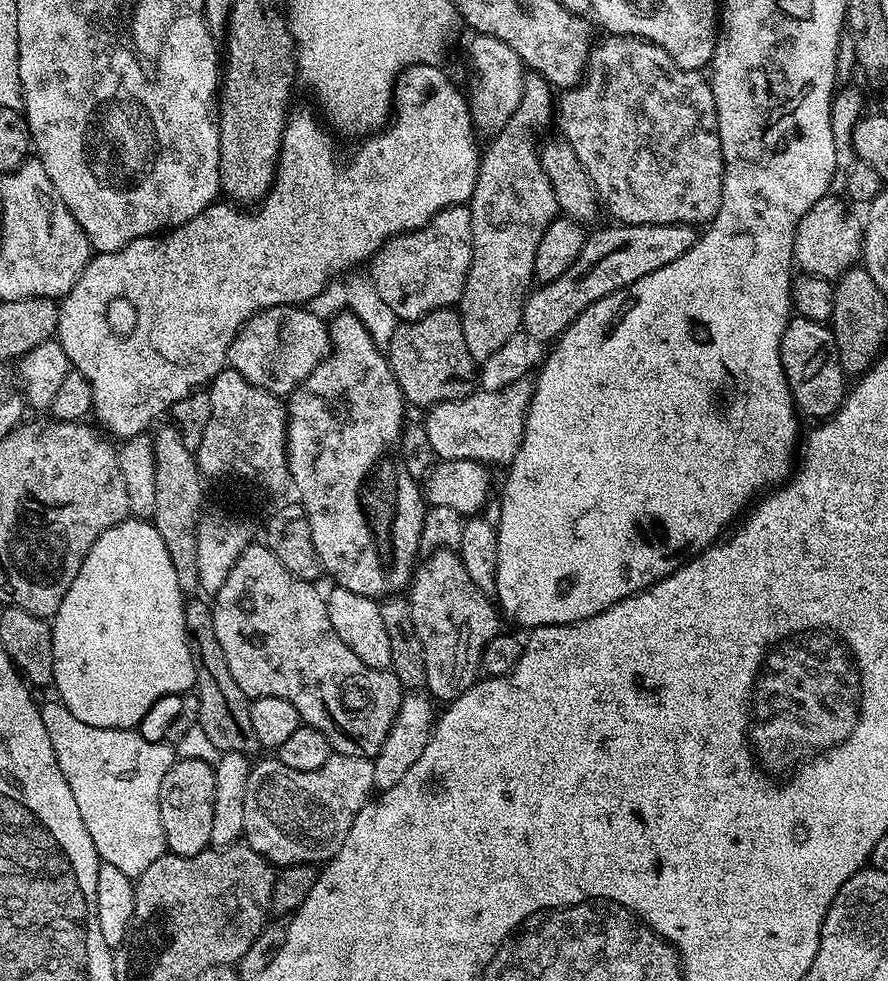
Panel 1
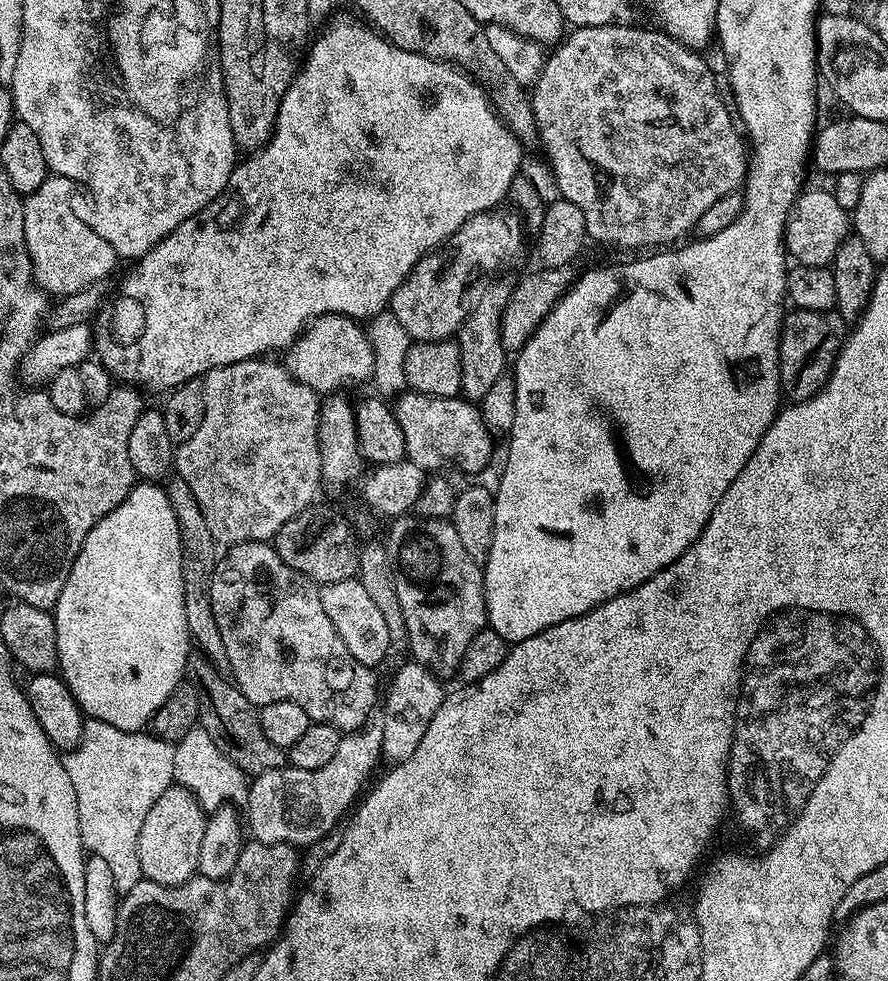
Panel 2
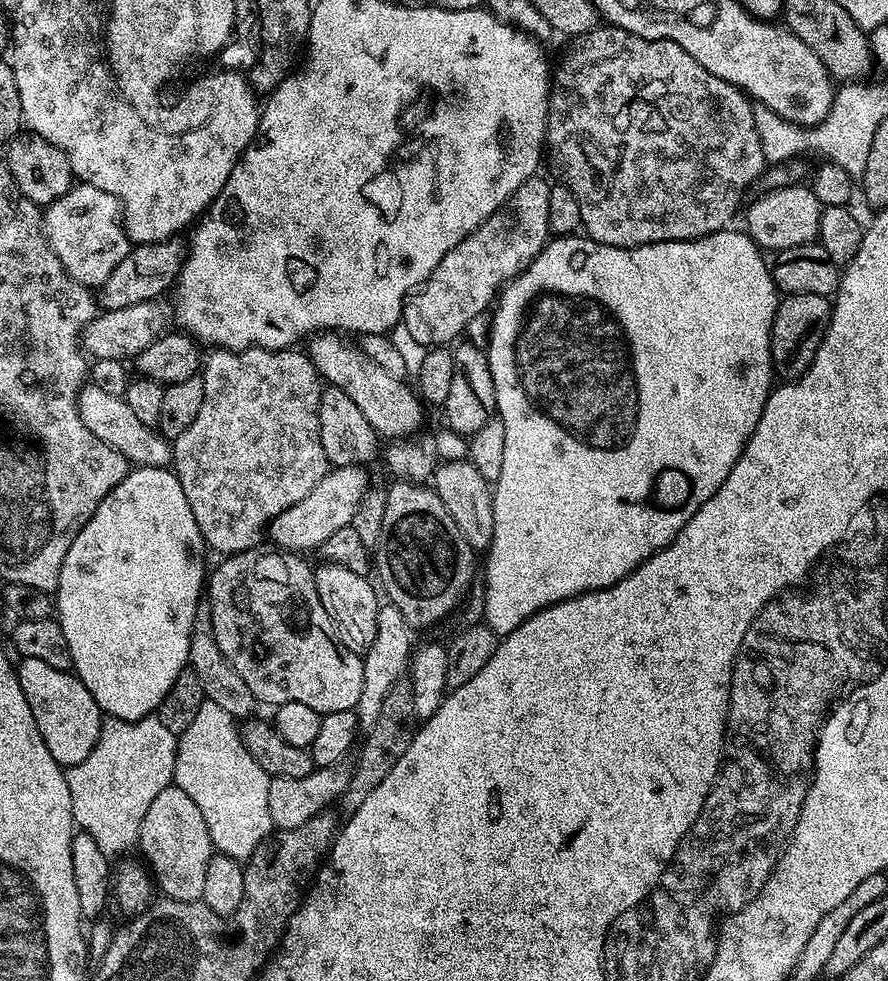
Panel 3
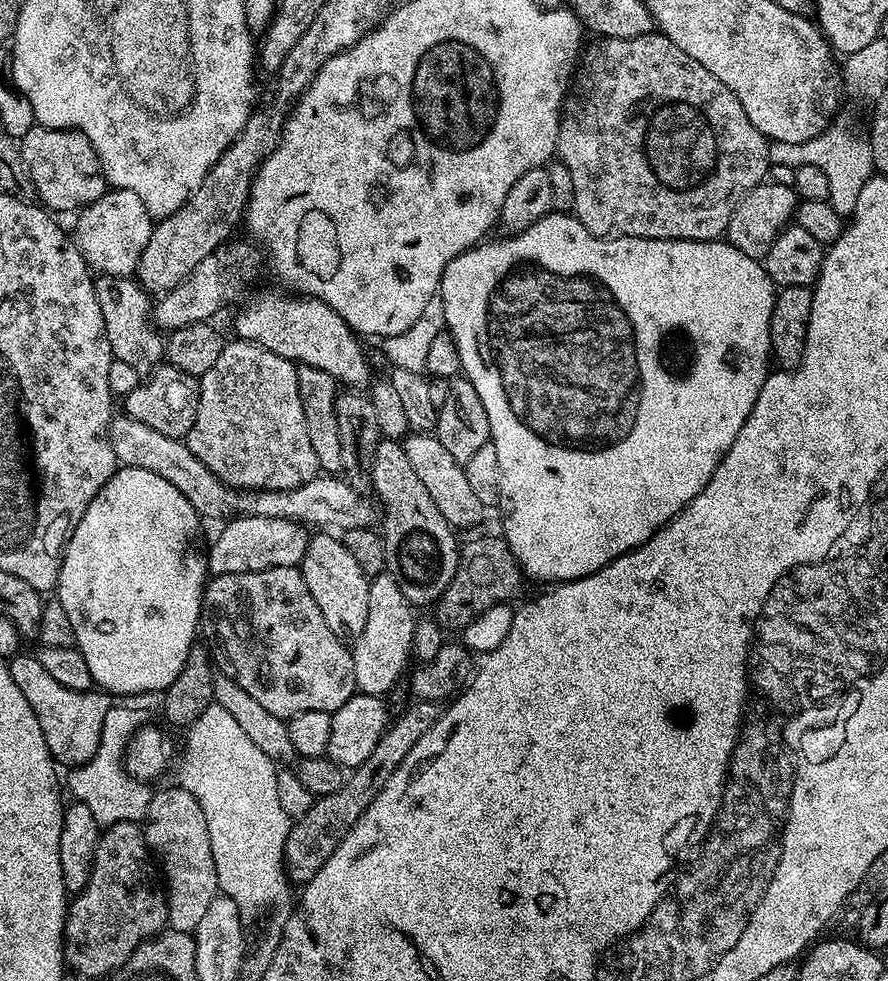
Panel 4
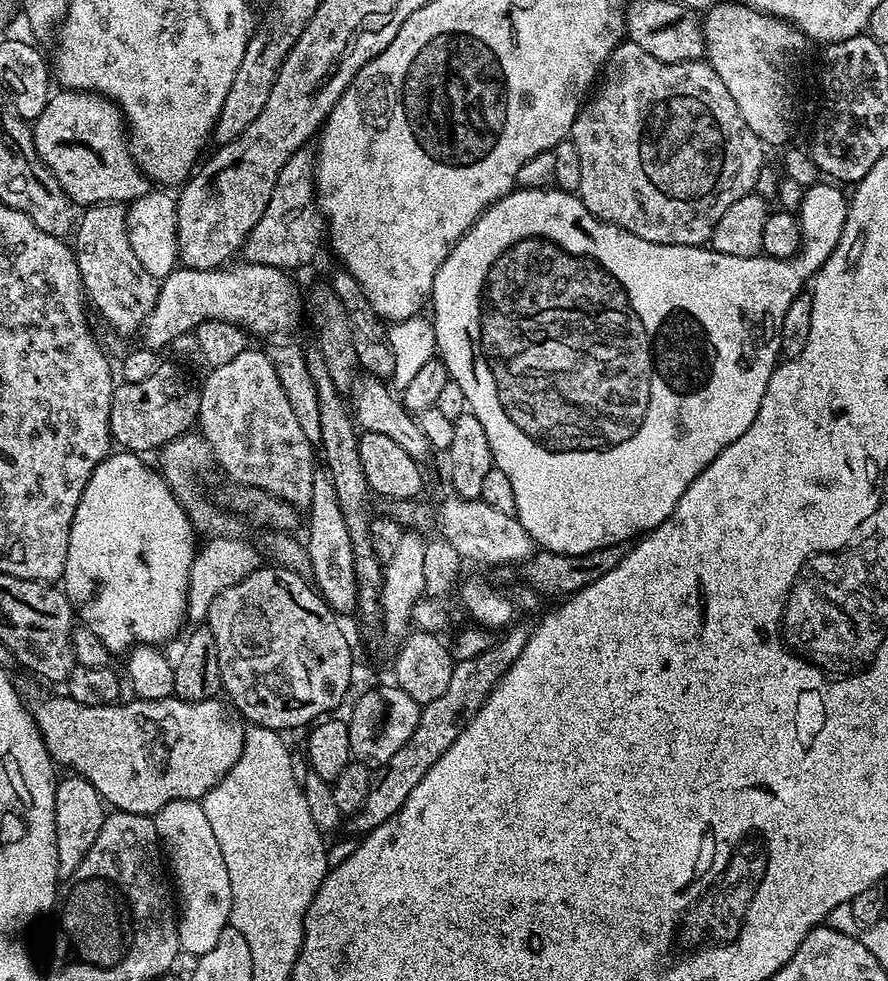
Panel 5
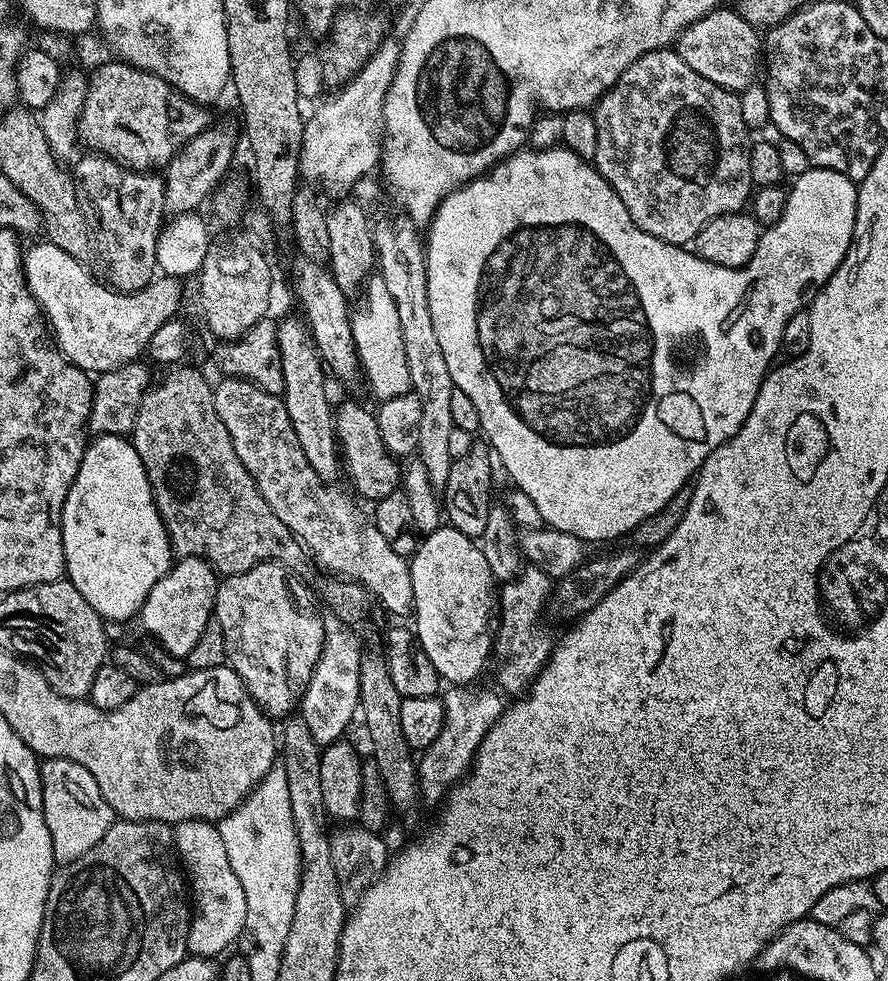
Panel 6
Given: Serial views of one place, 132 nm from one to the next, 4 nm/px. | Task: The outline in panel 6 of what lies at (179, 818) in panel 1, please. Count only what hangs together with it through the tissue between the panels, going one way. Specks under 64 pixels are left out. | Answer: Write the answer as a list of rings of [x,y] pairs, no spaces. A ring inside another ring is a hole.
[[[184,820],[175,825],[176,854],[186,873],[186,884],[190,889],[190,919],[188,922],[187,948],[189,955],[204,959],[215,959],[226,948],[239,941],[246,926],[246,893],[242,890],[242,882],[230,867],[230,858],[226,858],[226,846],[222,842],[219,827],[211,820]]]

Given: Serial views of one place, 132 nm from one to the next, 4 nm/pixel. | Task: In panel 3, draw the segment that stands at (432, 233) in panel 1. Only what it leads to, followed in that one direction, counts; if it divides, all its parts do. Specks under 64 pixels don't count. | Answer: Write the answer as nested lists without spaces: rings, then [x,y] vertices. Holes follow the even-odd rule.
[[[537,174],[522,182],[522,186],[518,186],[518,190],[510,194],[508,203],[494,214],[490,214],[490,218],[486,218],[486,222],[479,224],[469,236],[462,238],[462,242],[458,242],[458,246],[454,246],[454,250],[450,250],[446,258],[442,258],[442,262],[434,266],[430,278],[426,278],[426,282],[405,300],[402,322],[417,342],[422,342],[426,346],[448,346],[459,341],[463,337],[460,335],[467,330],[468,323],[479,312],[487,313],[504,285],[509,284],[518,273],[525,272],[530,262],[534,262],[534,258],[544,249],[550,239],[548,219],[552,184],[544,181],[542,176]]]

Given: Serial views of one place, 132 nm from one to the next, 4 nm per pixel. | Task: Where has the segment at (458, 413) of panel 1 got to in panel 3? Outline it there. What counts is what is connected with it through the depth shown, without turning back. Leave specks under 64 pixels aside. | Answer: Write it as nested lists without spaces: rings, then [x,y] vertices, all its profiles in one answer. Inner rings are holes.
[[[329,330],[313,335],[307,341],[306,355],[312,359],[316,371],[331,387],[342,390],[342,394],[346,394],[346,398],[350,398],[350,402],[362,410],[362,414],[366,414],[366,422],[370,422],[377,437],[415,437],[421,431],[422,401],[419,395],[409,385],[408,389],[404,380],[394,378],[394,374],[386,374],[386,370],[365,356],[355,343],[347,344],[343,339],[347,340],[343,335]]]

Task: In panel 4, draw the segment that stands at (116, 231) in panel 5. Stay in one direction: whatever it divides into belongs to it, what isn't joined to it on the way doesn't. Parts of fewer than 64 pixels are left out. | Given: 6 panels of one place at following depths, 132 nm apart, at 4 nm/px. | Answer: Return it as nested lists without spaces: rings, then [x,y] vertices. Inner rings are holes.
[[[100,274],[95,277],[95,282],[98,306],[102,306],[102,322],[106,326],[106,338],[110,342],[113,357],[128,363],[129,366],[134,366],[134,370],[141,374],[151,372],[166,356],[165,337],[158,331],[152,318],[153,297],[132,276],[106,276]]]

